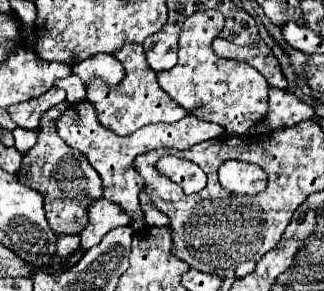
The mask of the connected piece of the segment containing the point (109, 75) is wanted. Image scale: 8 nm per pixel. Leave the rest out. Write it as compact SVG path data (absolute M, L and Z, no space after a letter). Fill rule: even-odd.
M95 54L93 58L75 64L73 74L77 74L83 80L83 84L89 84L93 76L101 76L109 86L115 86L123 80L123 66L111 54Z

